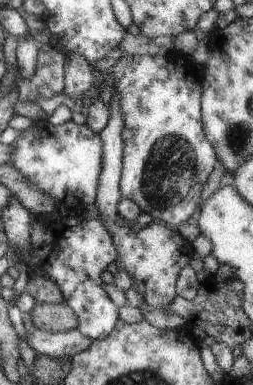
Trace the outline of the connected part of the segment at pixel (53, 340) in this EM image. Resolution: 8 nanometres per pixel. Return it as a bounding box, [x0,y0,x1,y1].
[26,327,91,360]

